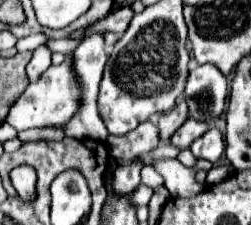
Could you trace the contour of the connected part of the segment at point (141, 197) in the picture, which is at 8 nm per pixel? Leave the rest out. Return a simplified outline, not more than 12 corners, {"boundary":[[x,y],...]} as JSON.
{"boundary":[[138,186],[130,196],[134,208],[146,206],[152,188]]}

